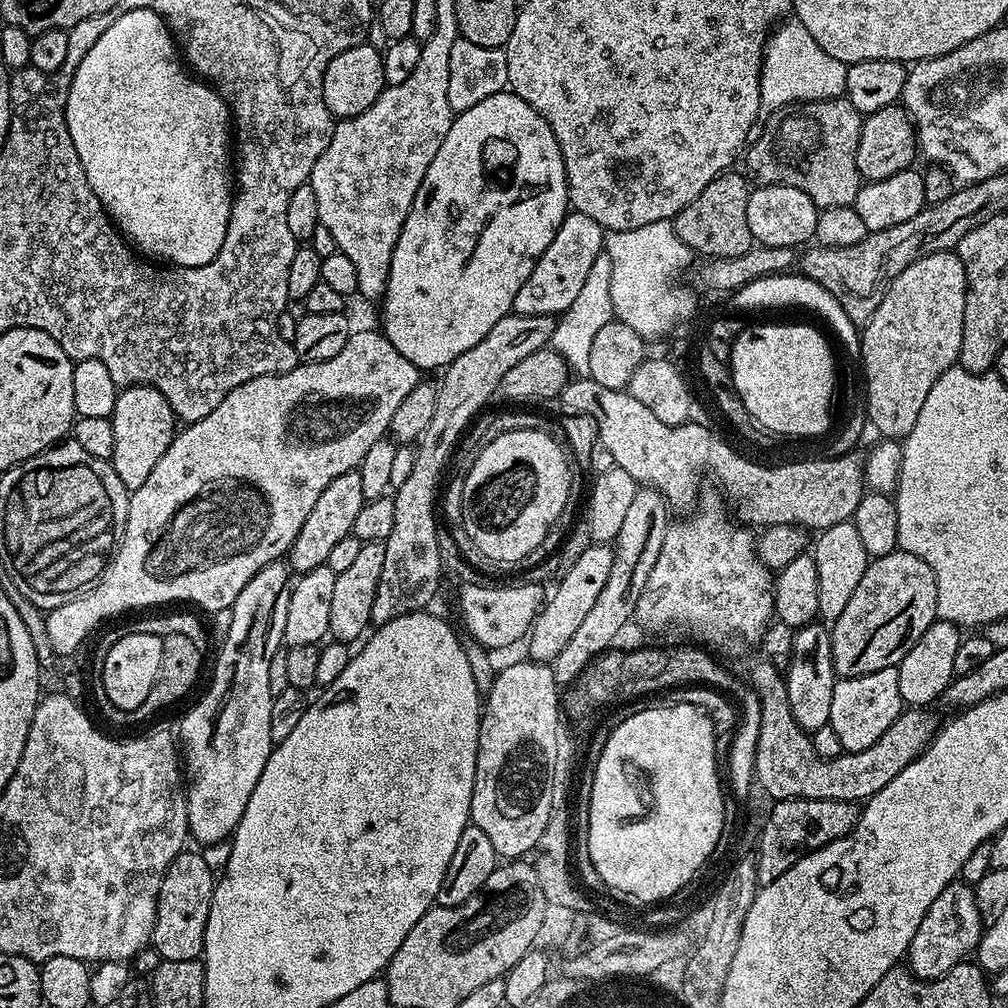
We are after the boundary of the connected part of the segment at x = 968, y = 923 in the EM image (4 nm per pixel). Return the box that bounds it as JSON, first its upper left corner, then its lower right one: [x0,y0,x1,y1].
[907,882,985,980]

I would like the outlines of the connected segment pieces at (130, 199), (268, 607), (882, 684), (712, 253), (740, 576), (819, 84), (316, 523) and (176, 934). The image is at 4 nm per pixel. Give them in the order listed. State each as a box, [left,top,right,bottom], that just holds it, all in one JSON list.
[[66,8,234,268],[178,559,292,844],[828,667,905,752],[674,170,754,260],[635,500,776,648],[760,18,848,110],[286,471,366,574],[151,852,217,962]]

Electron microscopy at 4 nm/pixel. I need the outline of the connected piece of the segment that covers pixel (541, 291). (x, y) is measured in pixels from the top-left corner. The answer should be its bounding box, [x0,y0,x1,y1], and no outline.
[512,210,606,318]

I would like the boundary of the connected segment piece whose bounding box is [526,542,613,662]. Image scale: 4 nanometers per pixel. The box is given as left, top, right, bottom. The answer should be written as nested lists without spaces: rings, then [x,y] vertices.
[[[593,542],[589,548],[579,555],[578,562],[567,571],[566,576],[554,584],[550,595],[545,599],[536,614],[536,620],[526,637],[527,655],[537,662],[551,662],[562,654],[562,649],[574,633],[578,625],[586,619],[586,613],[594,606],[598,594],[602,594],[602,586],[606,586],[606,578],[610,578],[613,549],[607,544]]]

